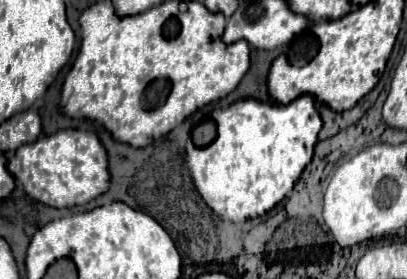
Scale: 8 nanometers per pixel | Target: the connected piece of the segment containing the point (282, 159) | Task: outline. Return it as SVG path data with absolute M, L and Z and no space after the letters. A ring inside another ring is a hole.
M301 96L287 106L241 100L219 110L215 122L217 136L211 144L197 148L187 138L187 166L201 198L229 222L261 216L277 206L309 164L321 130L313 96Z

